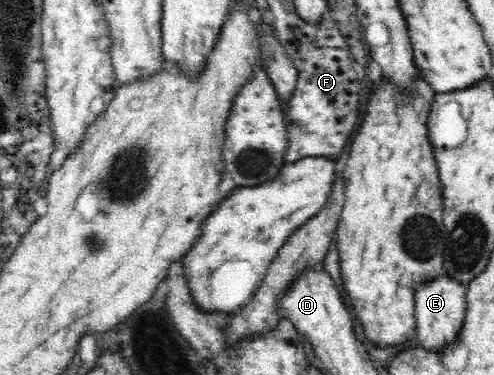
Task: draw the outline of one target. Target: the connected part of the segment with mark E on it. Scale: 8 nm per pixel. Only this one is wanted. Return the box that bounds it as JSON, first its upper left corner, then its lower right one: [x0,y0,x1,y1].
[414,272,467,351]

